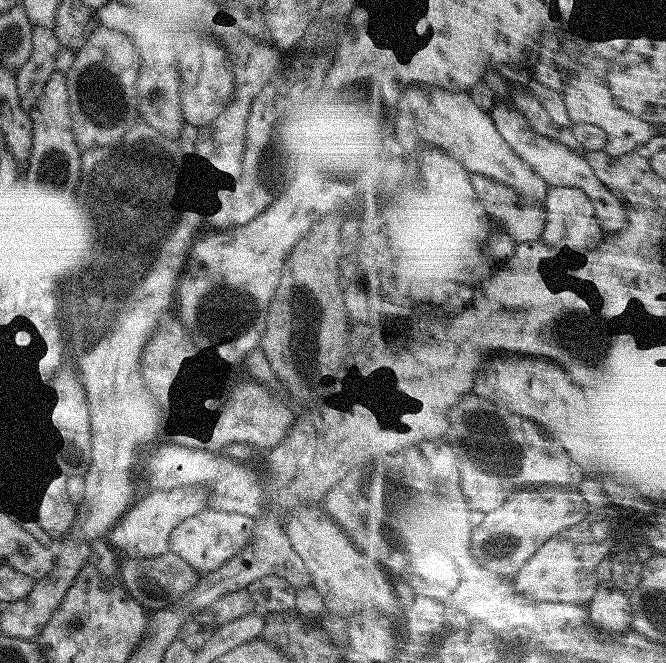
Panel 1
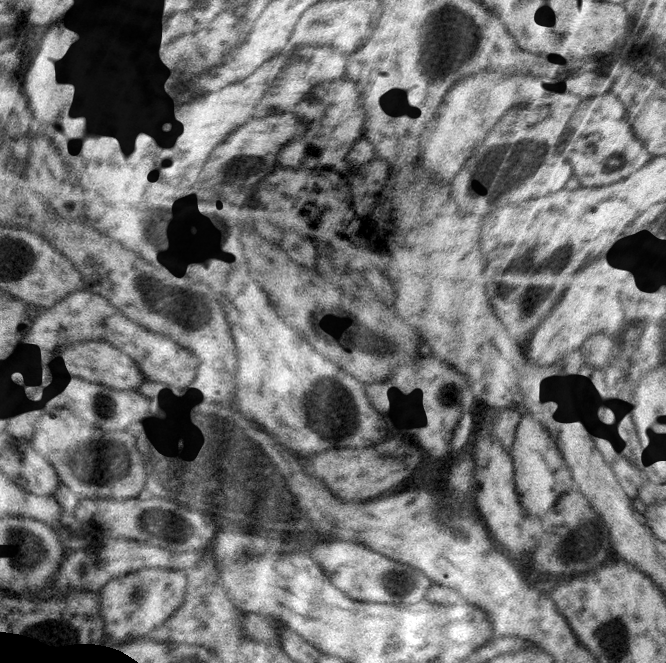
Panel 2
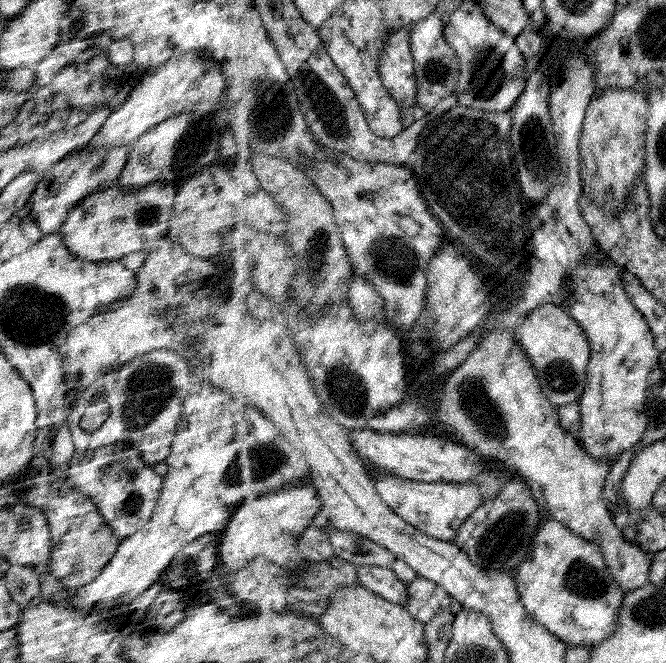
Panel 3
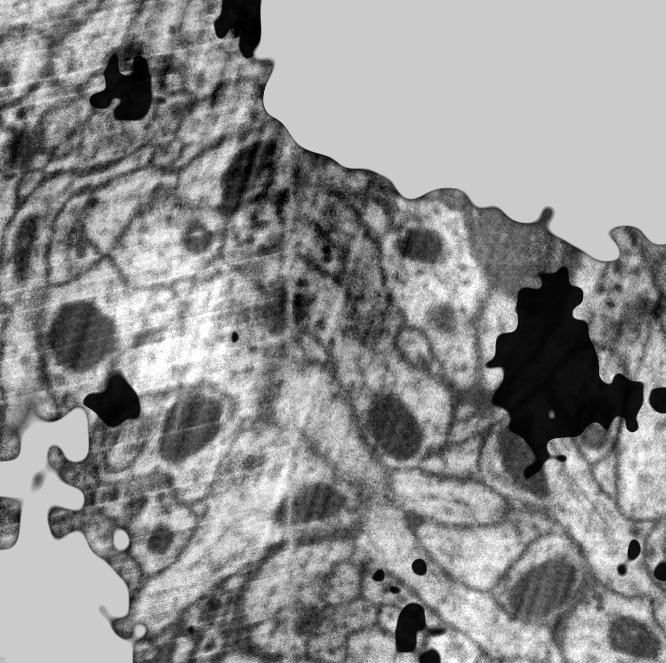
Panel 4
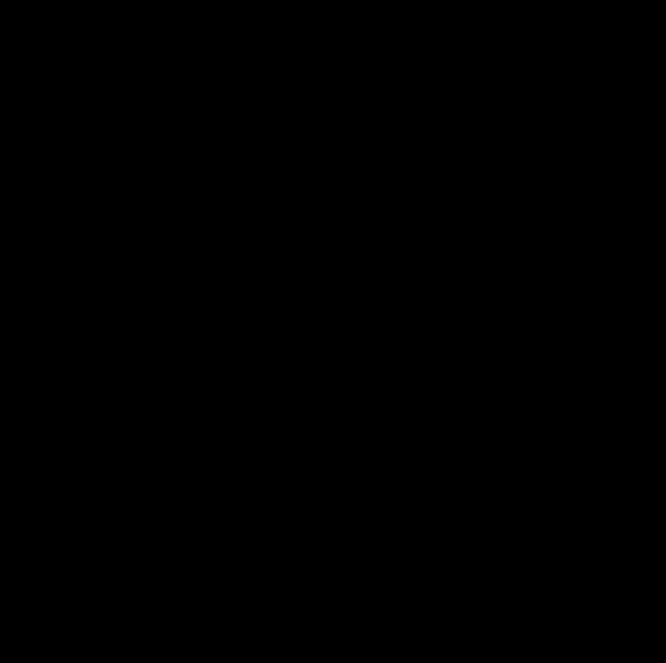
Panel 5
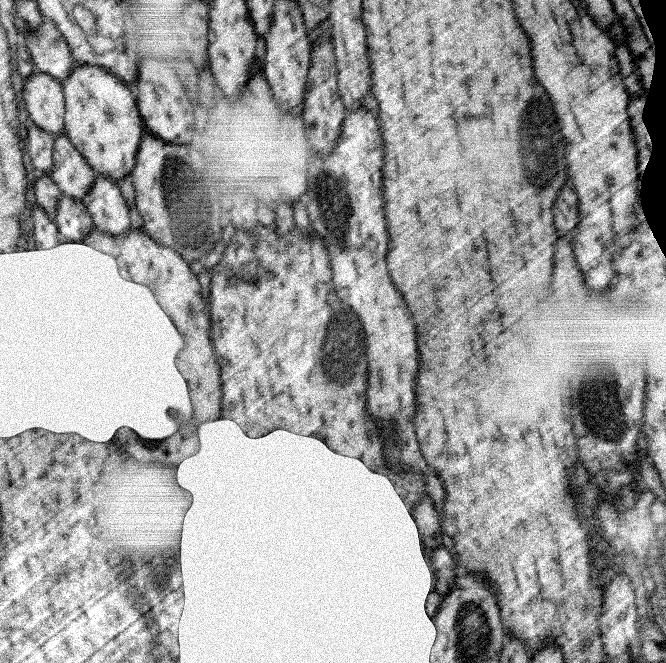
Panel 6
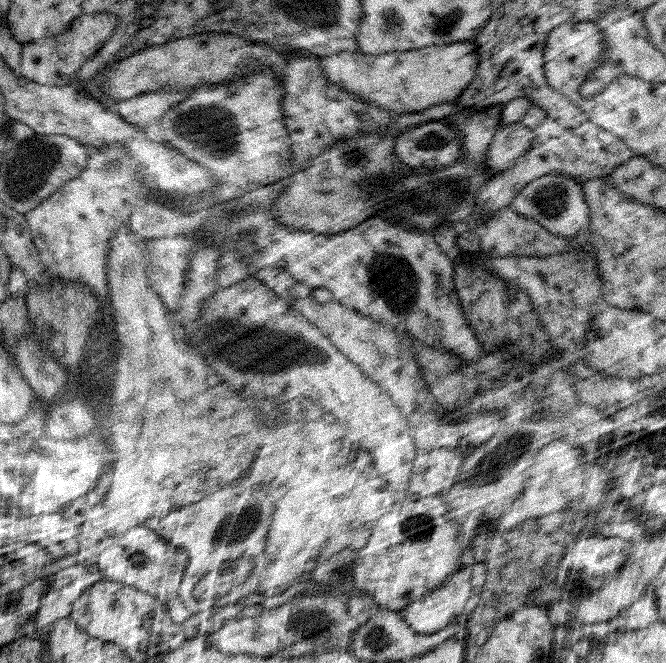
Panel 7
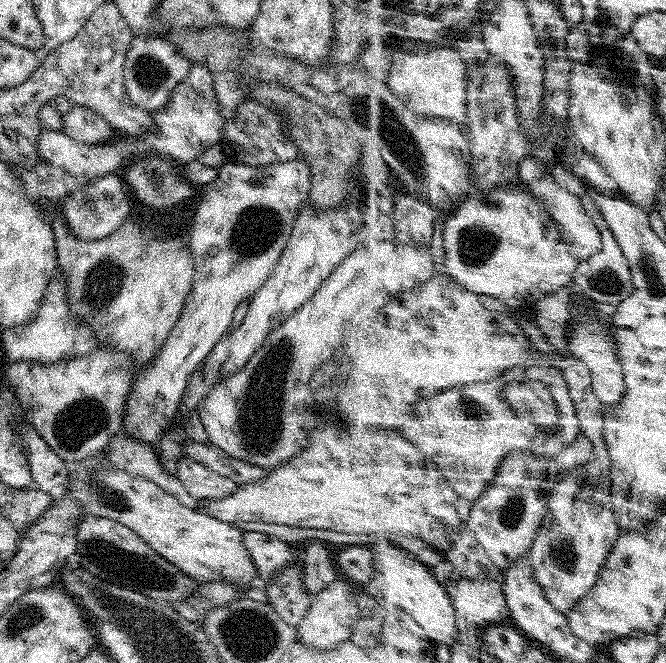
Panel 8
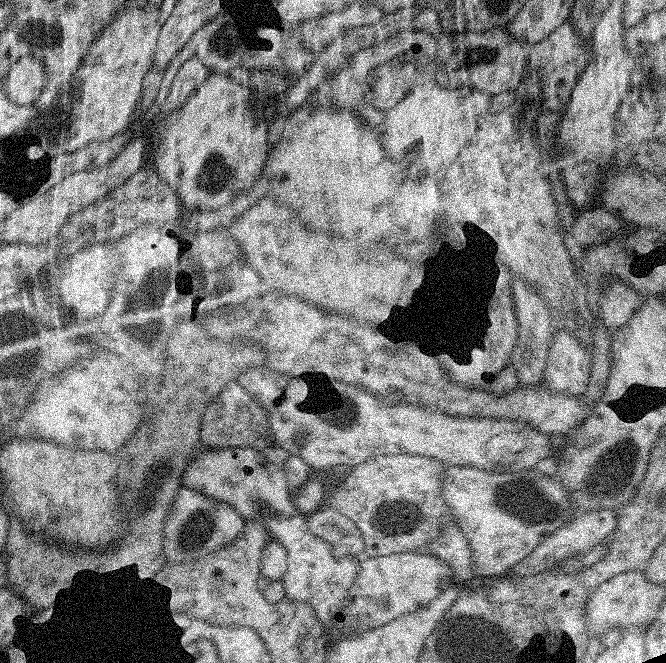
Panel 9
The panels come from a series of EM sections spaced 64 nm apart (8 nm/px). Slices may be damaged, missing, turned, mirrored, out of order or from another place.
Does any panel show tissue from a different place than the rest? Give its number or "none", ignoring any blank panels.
6

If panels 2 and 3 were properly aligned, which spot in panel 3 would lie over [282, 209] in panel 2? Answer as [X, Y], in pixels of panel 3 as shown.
[228, 194]

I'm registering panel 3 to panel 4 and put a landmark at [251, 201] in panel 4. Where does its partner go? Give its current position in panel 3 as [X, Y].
[202, 169]

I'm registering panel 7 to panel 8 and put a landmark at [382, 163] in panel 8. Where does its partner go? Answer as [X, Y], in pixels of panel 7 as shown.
[487, 438]

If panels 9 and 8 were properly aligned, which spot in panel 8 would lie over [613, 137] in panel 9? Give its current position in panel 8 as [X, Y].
[394, 605]

